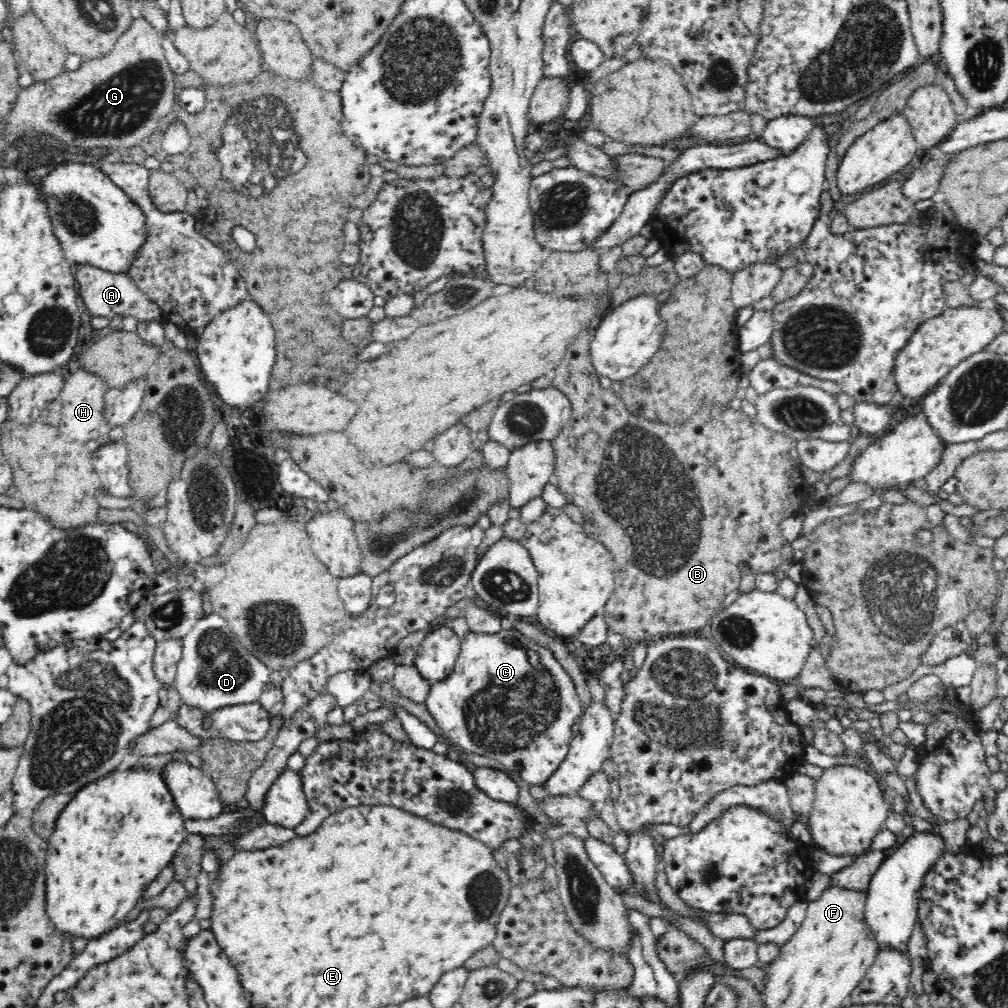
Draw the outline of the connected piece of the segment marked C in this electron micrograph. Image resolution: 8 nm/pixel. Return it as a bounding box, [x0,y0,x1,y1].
[424,628,583,786]

